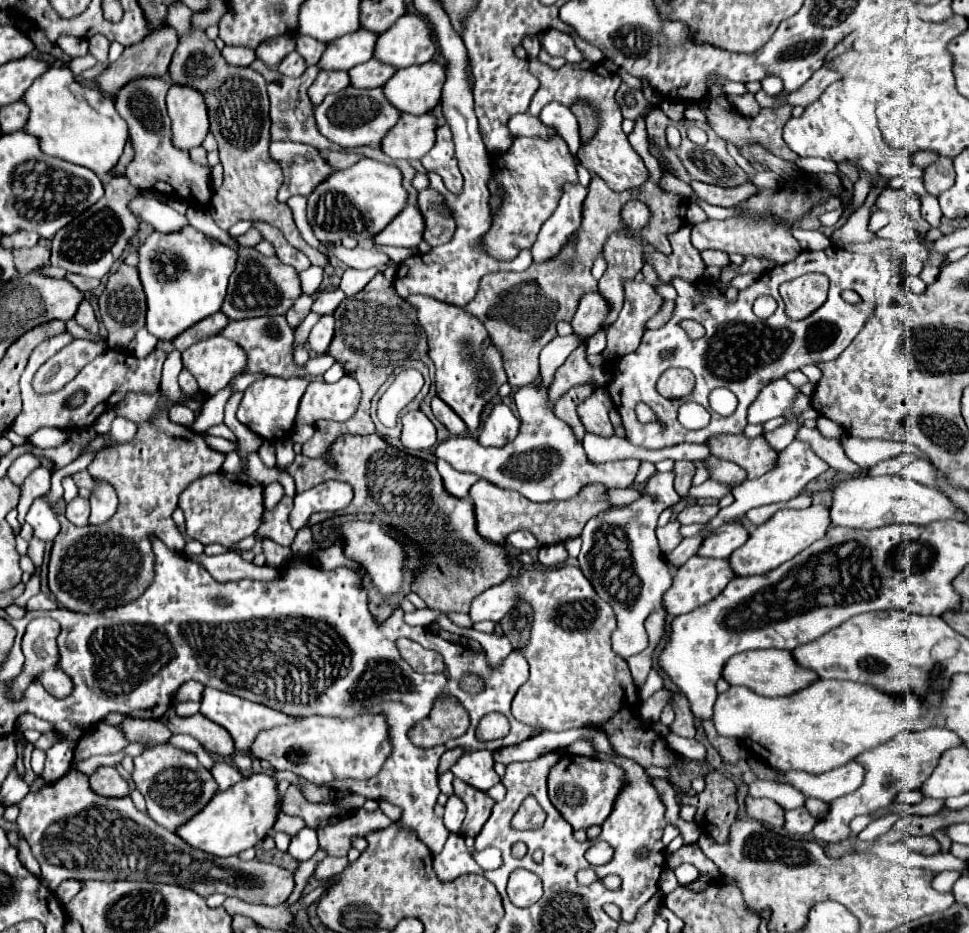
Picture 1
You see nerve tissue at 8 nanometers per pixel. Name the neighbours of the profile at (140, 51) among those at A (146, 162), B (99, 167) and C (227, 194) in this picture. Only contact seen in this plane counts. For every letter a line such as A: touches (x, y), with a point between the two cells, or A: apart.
A: touches (141, 77)
B: touches (101, 89)
C: touches (173, 52)

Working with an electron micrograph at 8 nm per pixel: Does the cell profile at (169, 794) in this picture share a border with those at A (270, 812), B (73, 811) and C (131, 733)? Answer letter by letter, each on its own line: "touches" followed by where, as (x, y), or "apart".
A: touches (198, 812)
B: touches (159, 824)
C: touches (156, 744)

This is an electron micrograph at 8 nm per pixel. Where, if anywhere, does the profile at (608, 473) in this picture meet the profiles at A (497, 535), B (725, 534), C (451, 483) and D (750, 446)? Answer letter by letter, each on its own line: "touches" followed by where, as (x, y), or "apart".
A: touches (542, 502)
B: apart
C: touches (459, 470)
D: touches (709, 449)

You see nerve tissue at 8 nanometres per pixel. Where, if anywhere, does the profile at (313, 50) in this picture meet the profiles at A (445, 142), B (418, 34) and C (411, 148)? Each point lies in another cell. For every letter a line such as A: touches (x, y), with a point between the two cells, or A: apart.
A: apart
B: apart
C: apart

